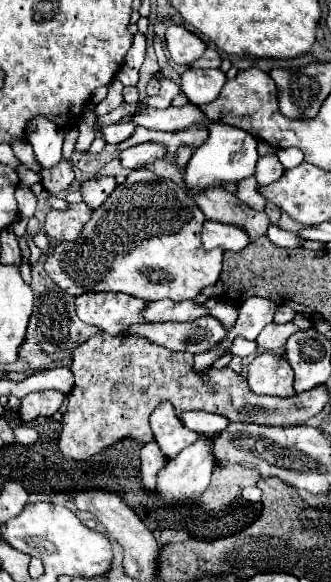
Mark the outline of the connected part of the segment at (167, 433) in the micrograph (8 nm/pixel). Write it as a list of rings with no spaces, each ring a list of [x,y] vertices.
[[[162,402],[160,407],[156,407],[156,411],[152,411],[150,425],[154,431],[154,439],[166,459],[174,459],[184,447],[196,443],[202,437],[200,433],[182,425],[170,402]]]

